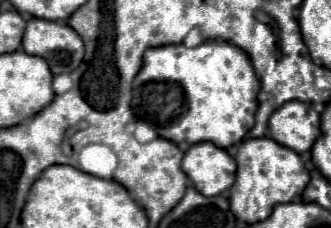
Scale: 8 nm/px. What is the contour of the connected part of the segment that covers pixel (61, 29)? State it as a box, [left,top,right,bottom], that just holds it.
[22,19,84,73]

